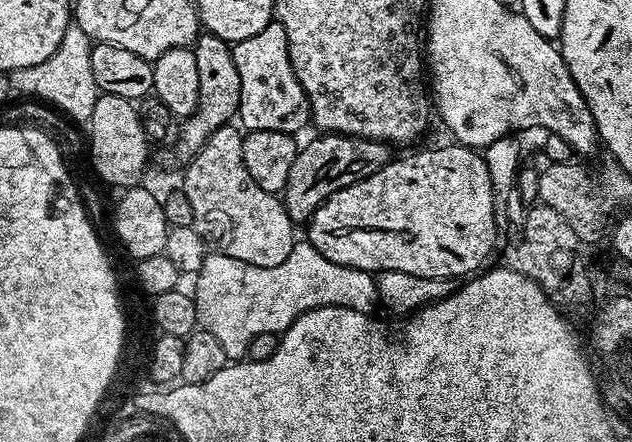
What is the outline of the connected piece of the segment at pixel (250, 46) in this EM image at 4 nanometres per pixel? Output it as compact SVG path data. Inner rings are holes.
M278 22L265 26L265 30L253 34L253 38L234 41L231 53L233 62L237 62L237 74L241 74L237 120L247 132L273 130L295 134L298 128L308 127L311 107L305 90L301 90L301 82L297 82L297 74L293 74L285 30Z

